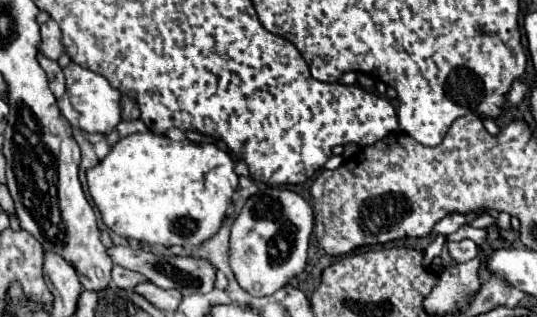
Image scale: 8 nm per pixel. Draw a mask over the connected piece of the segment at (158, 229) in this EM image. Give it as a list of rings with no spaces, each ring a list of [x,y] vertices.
[[[147,131],[121,137],[117,145],[109,151],[109,155],[99,161],[97,167],[87,171],[87,185],[107,229],[127,239],[139,239],[143,243],[189,247],[211,239],[223,225],[227,207],[231,205],[231,197],[239,183],[233,167],[235,161],[229,157],[227,151],[221,151],[217,145],[191,143],[189,139],[173,141],[167,135]]]

